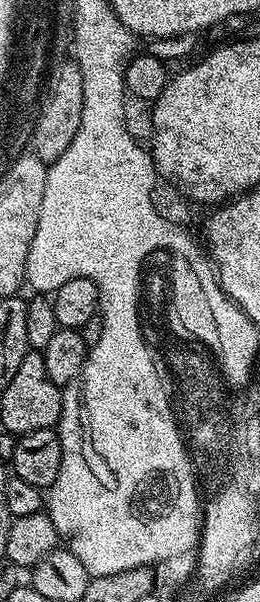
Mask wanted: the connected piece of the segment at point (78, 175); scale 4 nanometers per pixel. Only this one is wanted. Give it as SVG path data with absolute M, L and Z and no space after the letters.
M84 82L84 114L80 118L80 134L76 134L78 142L71 142L76 144L76 148L72 150L64 150L64 154L60 154L60 158L49 165L54 174L46 174L46 184L50 188L50 192L44 192L42 205L40 206L40 214L38 215L38 225L36 226L36 234L32 238L32 246L28 250L28 262L26 263L26 274L24 277L27 285L34 284L38 280L38 275L41 274L42 268L46 268L46 272L50 276L58 276L59 281L71 280L79 276L80 278L88 278L98 288L98 302L100 305L100 315L102 318L102 325L104 326L104 334L100 334L100 342L96 342L96 346L89 349L84 366L80 370L78 377L70 384L65 385L64 388L64 403L62 406L62 417L59 418L56 425L56 431L60 438L60 446L62 447L62 457L60 458L60 474L56 474L56 482L48 490L48 515L52 518L52 522L56 526L59 537L64 538L65 543L68 545L70 551L76 554L76 558L80 558L80 562L84 562L84 570L88 570L91 577L95 576L111 576L112 574L120 574L124 570L132 570L133 568L150 568L154 565L165 565L166 562L160 554L173 554L178 552L180 546L189 546L194 543L194 522L190 522L186 518L186 466L184 462L178 458L178 450L170 448L170 422L166 420L166 412L164 408L164 397L162 396L161 385L156 383L154 377L154 368L150 368L150 360L146 360L146 348L142 348L142 340L138 340L138 328L134 328L134 272L138 272L138 260L143 260L144 257L149 256L157 242L169 248L190 248L190 242L194 239L193 235L185 227L183 228L170 228L170 224L162 224L159 216L155 216L154 208L150 208L150 178L138 178L138 155L144 150L142 144L130 133L124 118L124 106L126 105L126 84L96 84L96 82Z

